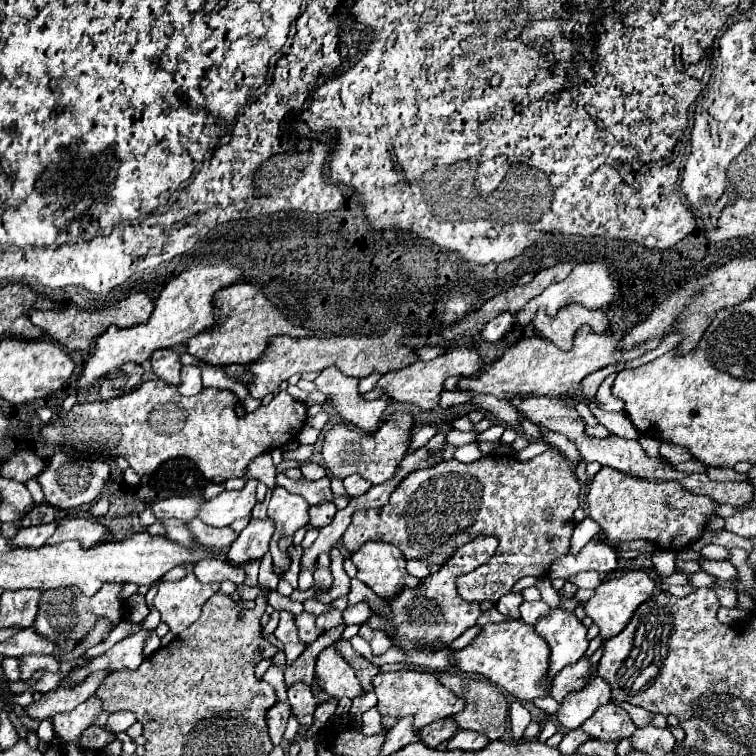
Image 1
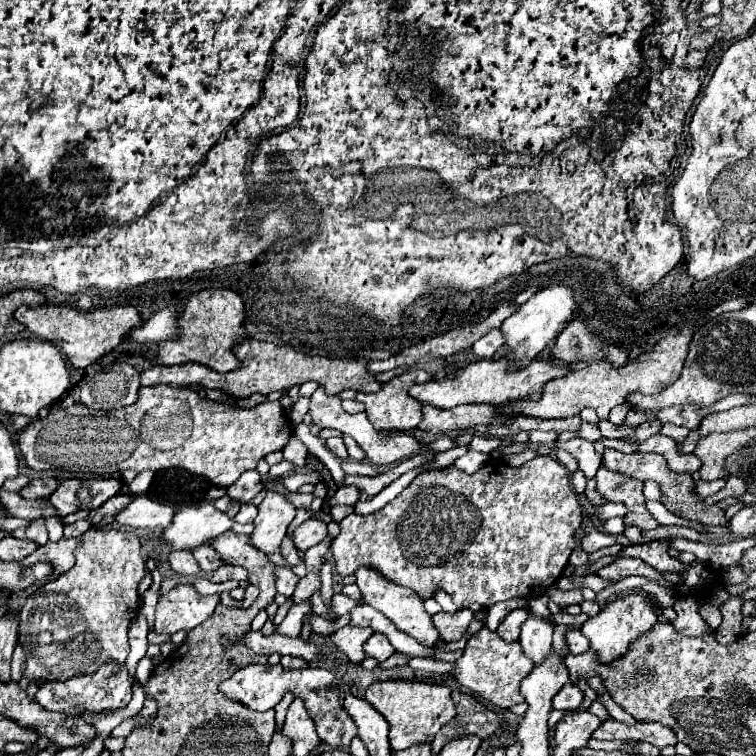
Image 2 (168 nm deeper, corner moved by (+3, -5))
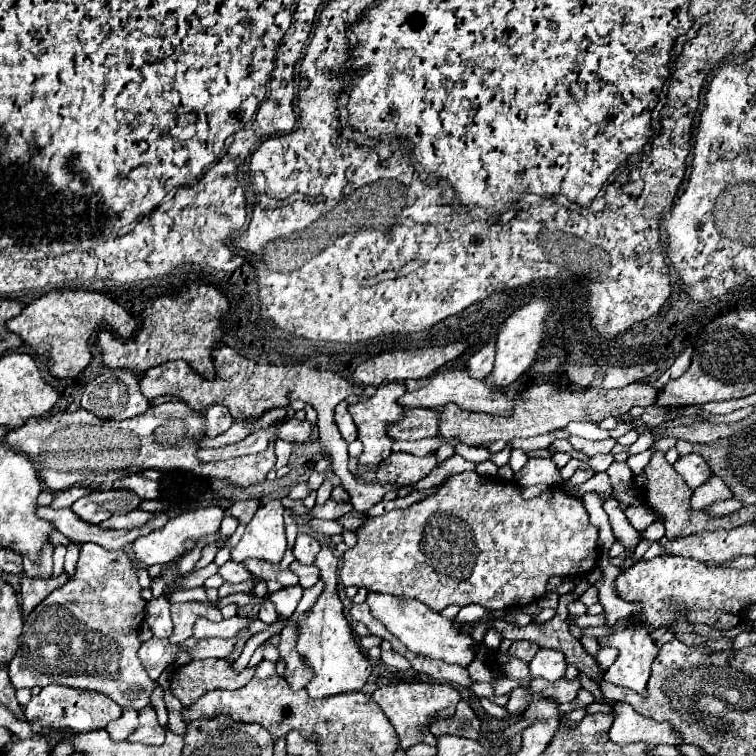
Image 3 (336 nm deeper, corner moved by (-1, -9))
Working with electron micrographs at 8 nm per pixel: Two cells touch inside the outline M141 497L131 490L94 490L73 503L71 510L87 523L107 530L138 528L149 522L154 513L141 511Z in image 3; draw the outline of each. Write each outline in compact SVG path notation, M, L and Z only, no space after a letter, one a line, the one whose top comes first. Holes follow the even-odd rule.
M125 488L117 491L94 490L90 495L77 500L70 508L85 522L99 525L111 515L139 510L141 502L141 497L137 493Z
M130 511L124 514L111 515L111 517L101 521L99 526L107 530L123 530L138 528L149 522L154 516L154 513L147 511Z

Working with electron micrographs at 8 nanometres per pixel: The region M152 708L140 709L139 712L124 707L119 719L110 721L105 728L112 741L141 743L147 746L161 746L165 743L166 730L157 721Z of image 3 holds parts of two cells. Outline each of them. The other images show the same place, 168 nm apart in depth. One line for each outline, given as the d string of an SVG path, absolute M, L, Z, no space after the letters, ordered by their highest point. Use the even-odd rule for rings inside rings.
M124 707L121 717L110 721L104 728L112 741L123 742L123 740L128 740L131 733L137 729L137 725L138 712L135 709L130 709L130 707Z
M152 708L140 709L137 729L128 738L130 743L141 743L147 746L161 746L165 743L167 731L157 722L155 713Z

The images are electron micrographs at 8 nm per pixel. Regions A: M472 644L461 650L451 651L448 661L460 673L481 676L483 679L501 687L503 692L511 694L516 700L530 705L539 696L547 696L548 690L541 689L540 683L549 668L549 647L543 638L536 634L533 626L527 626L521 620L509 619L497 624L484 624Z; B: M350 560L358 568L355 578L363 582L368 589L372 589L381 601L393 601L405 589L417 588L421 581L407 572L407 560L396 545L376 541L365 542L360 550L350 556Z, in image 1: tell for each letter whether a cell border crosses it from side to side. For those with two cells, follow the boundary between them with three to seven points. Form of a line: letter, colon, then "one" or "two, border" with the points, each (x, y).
A: one
B: one

